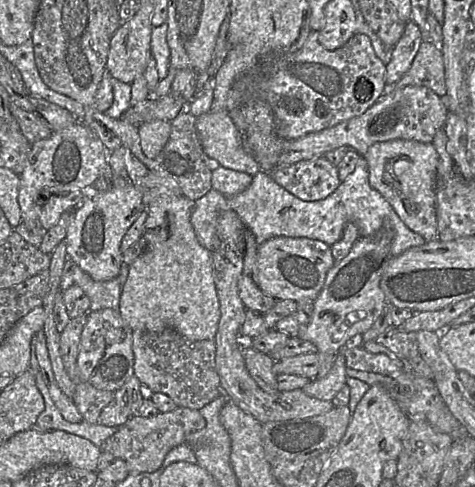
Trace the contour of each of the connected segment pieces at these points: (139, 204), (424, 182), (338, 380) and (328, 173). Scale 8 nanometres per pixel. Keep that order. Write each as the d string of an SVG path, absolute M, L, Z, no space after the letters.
M124 146L111 154L110 166L113 170L112 187L98 192L93 187L85 187L84 200L74 211L74 217L67 229L64 242L68 258L89 274L95 281L108 281L119 276L123 264L121 242L128 229L145 209L143 192L131 182L128 164L134 156Z
M394 139L376 142L364 154L368 164L369 183L393 207L400 219L425 241L437 238L436 173L438 153L432 142Z
M339 353L331 370L322 378L311 379L302 389L306 394L317 399L331 401L346 385L345 356Z
M324 155L276 167L271 175L281 187L305 201L324 199L341 183L337 166Z

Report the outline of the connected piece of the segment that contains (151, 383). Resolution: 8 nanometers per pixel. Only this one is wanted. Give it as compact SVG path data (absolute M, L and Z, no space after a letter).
M174 329L133 331L133 376L153 393L169 396L177 408L199 410L222 394L220 377L216 370L214 339L193 341Z

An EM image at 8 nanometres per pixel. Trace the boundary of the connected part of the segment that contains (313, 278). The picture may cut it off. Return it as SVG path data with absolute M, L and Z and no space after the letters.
M274 237L258 249L257 284L265 294L276 300L315 299L334 264L331 246L323 241L306 237Z

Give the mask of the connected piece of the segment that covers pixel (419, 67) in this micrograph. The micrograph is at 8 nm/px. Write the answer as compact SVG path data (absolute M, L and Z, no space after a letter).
M424 40L410 69L392 86L393 88L402 88L409 85L425 86L440 97L446 95L445 67L438 45Z

